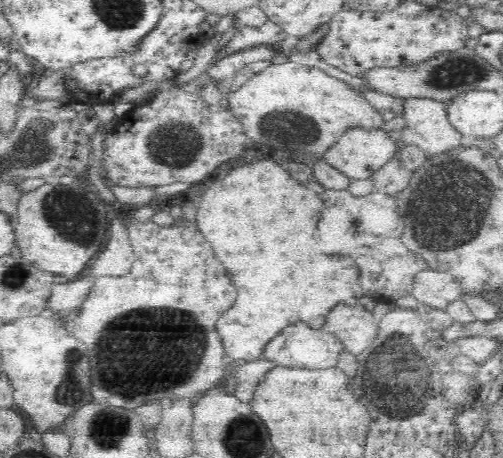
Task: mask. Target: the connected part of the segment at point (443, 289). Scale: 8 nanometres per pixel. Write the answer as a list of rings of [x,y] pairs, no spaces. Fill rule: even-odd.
[[[427,268],[427,270],[419,270],[415,274],[413,294],[417,296],[416,299],[419,303],[423,302],[423,304],[429,304],[429,306],[441,308],[459,294],[457,286],[454,281],[451,282],[451,278],[445,272],[435,272],[435,270]]]

